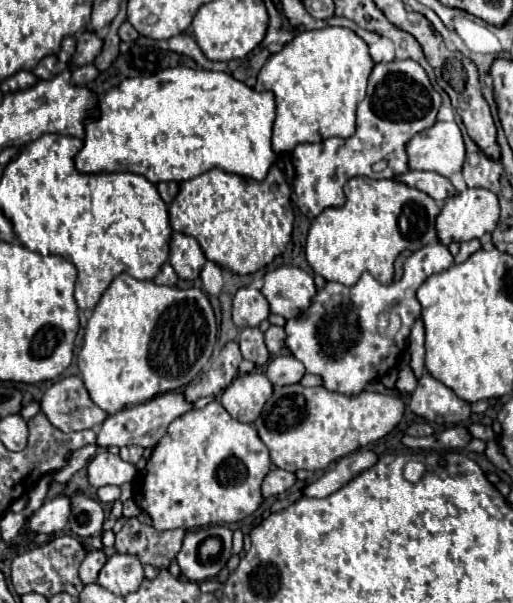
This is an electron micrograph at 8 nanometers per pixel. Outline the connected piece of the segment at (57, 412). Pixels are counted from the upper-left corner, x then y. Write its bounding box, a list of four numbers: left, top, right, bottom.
[41,377,105,433]

